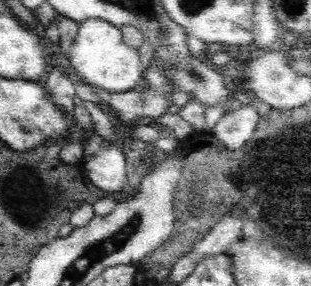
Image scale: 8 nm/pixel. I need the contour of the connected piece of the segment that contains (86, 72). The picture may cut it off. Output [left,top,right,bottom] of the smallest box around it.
[68,18,143,92]

